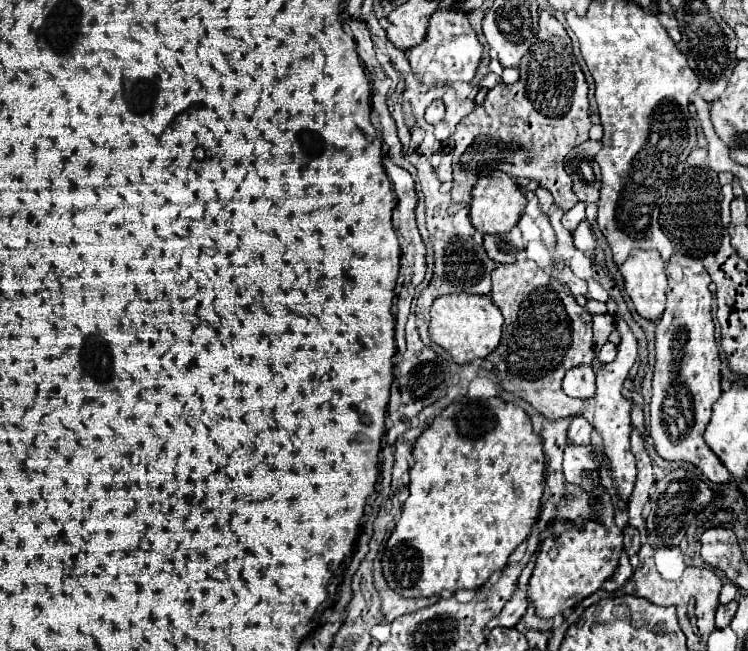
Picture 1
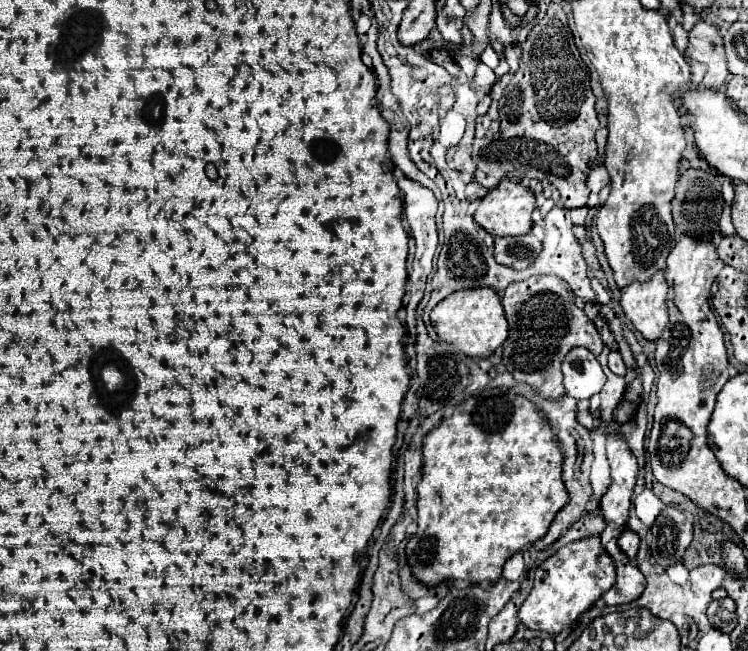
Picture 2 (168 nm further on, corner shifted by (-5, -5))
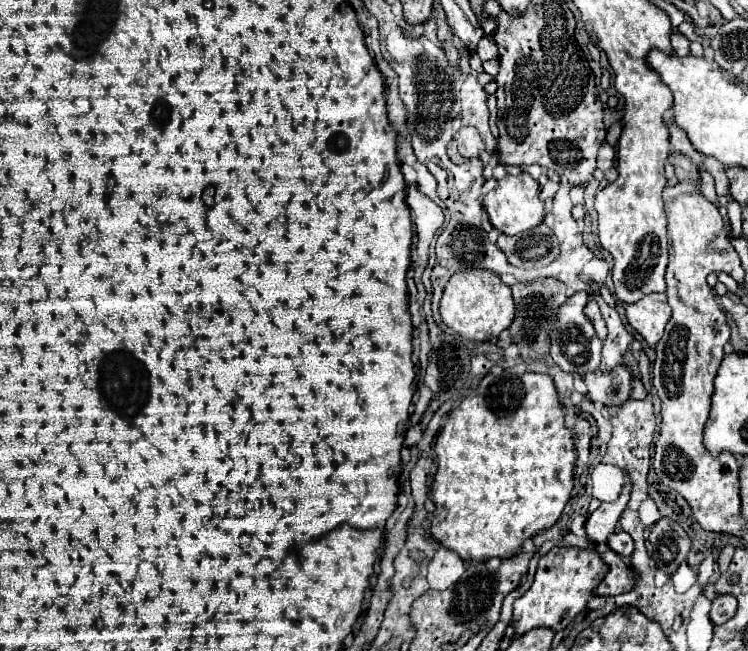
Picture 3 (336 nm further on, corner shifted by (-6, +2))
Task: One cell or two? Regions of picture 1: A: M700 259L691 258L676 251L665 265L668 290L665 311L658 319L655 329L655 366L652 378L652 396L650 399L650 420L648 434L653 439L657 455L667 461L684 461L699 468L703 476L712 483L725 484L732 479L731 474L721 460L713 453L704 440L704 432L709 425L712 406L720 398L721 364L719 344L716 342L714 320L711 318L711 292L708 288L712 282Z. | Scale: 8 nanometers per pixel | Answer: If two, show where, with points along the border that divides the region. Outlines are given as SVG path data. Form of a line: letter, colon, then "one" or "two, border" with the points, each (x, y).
A: one

